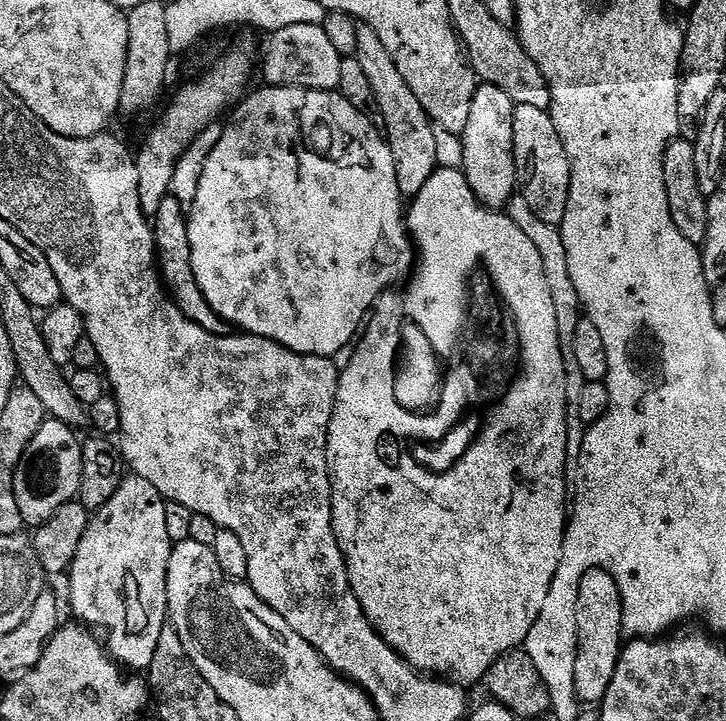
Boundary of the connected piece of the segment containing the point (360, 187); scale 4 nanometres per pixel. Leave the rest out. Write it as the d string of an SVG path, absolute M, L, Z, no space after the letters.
M260 86L254 92L245 95L236 105L231 113L233 116L228 129L209 150L208 157L204 160L204 169L200 172L200 181L196 184L196 193L192 196L192 209L187 209L189 264L192 274L206 302L233 329L272 340L303 356L336 358L344 347L347 349L357 339L366 317L375 309L380 295L399 285L396 283L400 279L403 281L414 268L414 244L406 231L406 208L405 205L400 205L402 197L396 181L396 163L392 150L381 129L377 125L375 128L364 117L365 113L354 107L339 91L314 92L307 88Z

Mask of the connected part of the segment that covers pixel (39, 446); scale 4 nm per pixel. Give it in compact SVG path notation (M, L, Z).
M45 419L44 425L36 431L34 438L26 446L22 458L16 464L12 475L12 489L14 490L14 502L18 502L18 514L22 514L25 525L35 530L41 524L45 524L63 504L71 504L80 495L80 483L82 482L82 458L84 450L82 440L75 436L69 425L60 420Z

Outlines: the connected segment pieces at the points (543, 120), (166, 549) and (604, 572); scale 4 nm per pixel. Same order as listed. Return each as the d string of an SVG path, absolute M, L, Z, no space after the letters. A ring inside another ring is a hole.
M516 105L512 119L512 151L516 153L516 179L522 192L524 188L522 193L524 203L531 206L533 211L543 209L547 222L560 225L568 205L572 175L568 155L552 122L551 111L538 106Z
M125 475L111 498L101 508L95 509L86 534L82 534L82 542L78 542L72 567L66 573L68 600L72 603L73 614L77 616L73 617L81 625L101 628L108 635L108 655L128 670L147 670L152 665L154 650L158 650L158 638L168 620L165 574L174 543L167 536L165 505L164 497L150 486L150 482L146 482L146 478Z
M596 568L590 570L582 578L581 586L578 589L577 600L577 661L574 662L574 686L576 687L576 699L581 705L599 705L603 701L606 690L610 686L610 678L614 678L616 663L620 657L622 647L622 629L624 627L624 607L620 601L620 591L609 574L607 568Z

